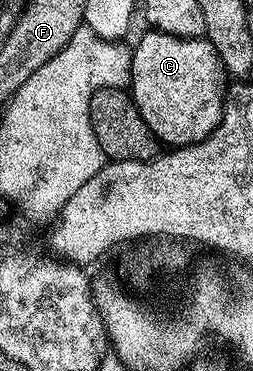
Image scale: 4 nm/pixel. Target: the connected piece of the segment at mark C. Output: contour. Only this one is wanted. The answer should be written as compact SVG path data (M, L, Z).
M146 30L130 54L128 91L140 118L163 145L199 144L216 130L226 101L228 73L222 59L205 38L181 40L178 36Z

